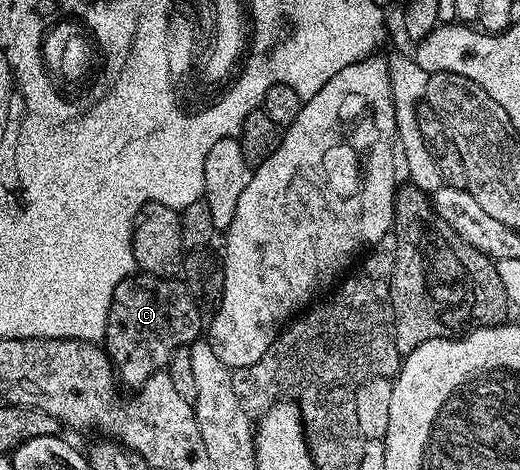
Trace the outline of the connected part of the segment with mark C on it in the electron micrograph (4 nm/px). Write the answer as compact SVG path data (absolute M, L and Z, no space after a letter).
M133 272L122 279L118 288L114 288L108 327L102 339L119 381L139 388L153 374L161 373L176 349L191 346L201 337L200 314L201 307L196 305L183 281L143 272Z

